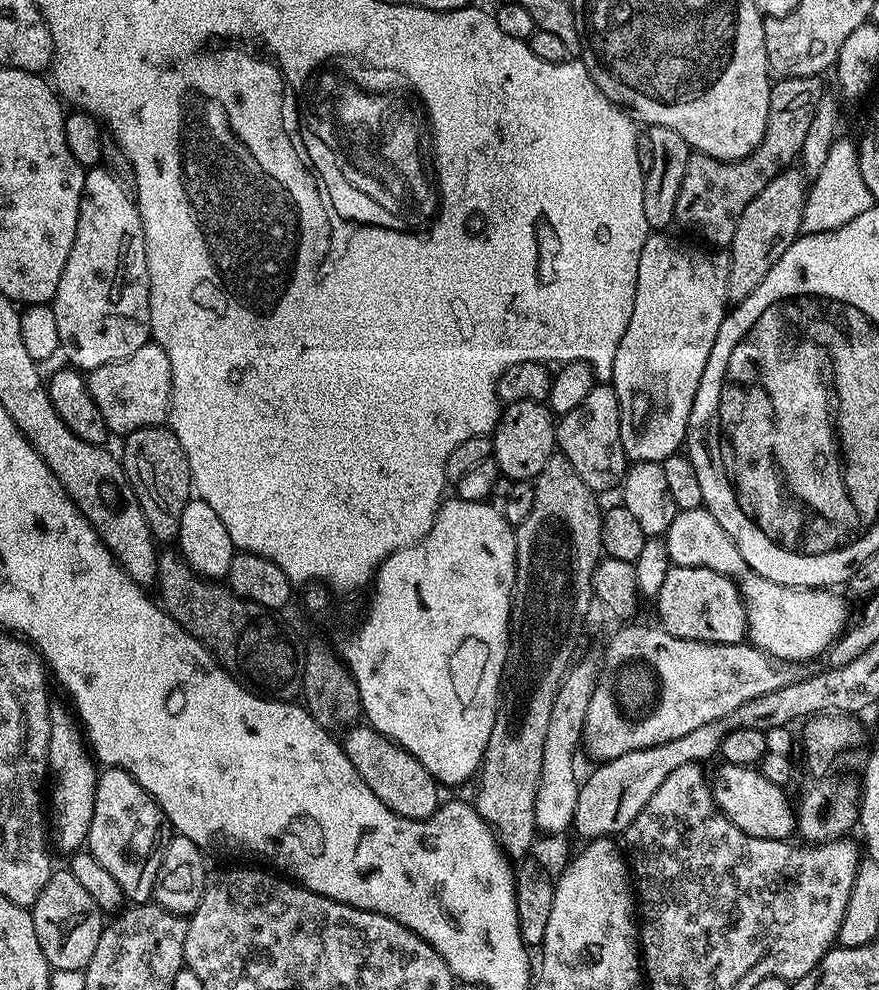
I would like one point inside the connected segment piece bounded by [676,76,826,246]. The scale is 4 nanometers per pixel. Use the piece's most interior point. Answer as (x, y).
(714, 192)

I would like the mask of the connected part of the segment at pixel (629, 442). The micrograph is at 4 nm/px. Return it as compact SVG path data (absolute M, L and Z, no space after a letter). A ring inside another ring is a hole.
M664 230L653 231L642 246L642 258L638 258L638 286L634 290L634 314L622 342L618 342L618 354L614 354L614 370L610 381L618 394L622 446L629 461L655 460L662 462L667 456L681 451L688 435L688 419L694 406L694 394L698 394L698 382L702 382L702 370L714 350L714 338L718 338L718 326L730 311L728 298L728 270L708 252L675 240Z

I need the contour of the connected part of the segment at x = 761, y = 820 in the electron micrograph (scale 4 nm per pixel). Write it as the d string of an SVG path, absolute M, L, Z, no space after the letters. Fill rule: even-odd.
M721 763L716 773L711 773L712 798L726 818L754 838L787 841L796 832L797 813L788 801L783 787L769 780L755 767Z

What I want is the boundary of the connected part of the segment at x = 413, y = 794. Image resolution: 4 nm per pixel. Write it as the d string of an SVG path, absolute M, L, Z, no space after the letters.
M371 726L363 727L352 729L342 740L344 753L350 758L354 770L358 770L362 782L366 782L366 786L370 786L370 790L374 790L376 797L394 814L411 820L428 819L442 803L438 782L428 773L426 766L422 766L422 762L418 762L418 758L411 756L406 749L387 740Z

